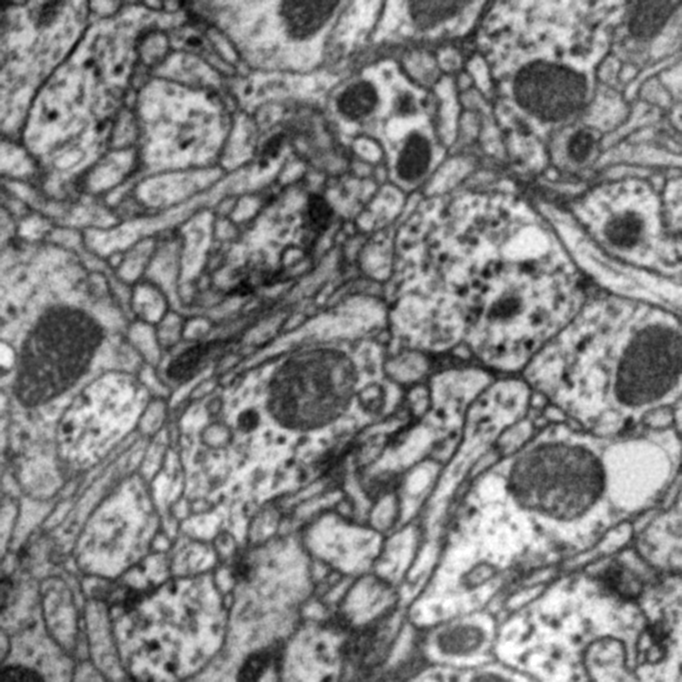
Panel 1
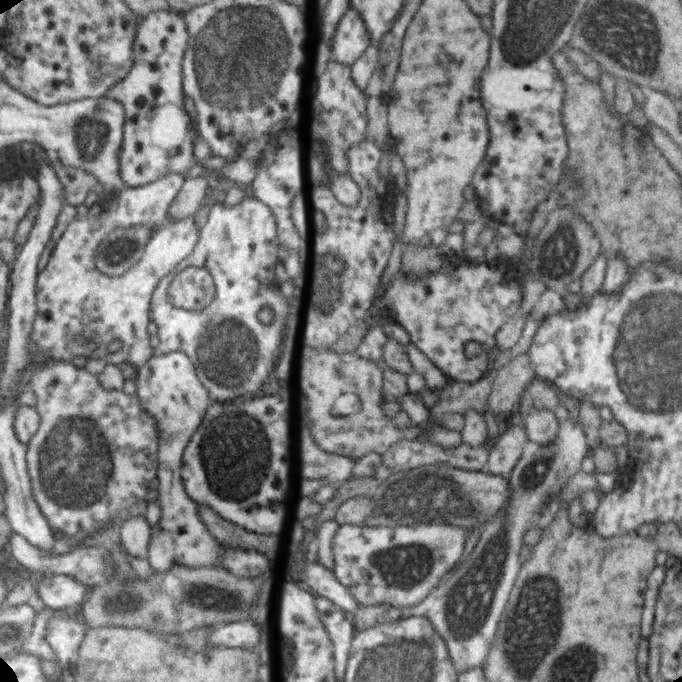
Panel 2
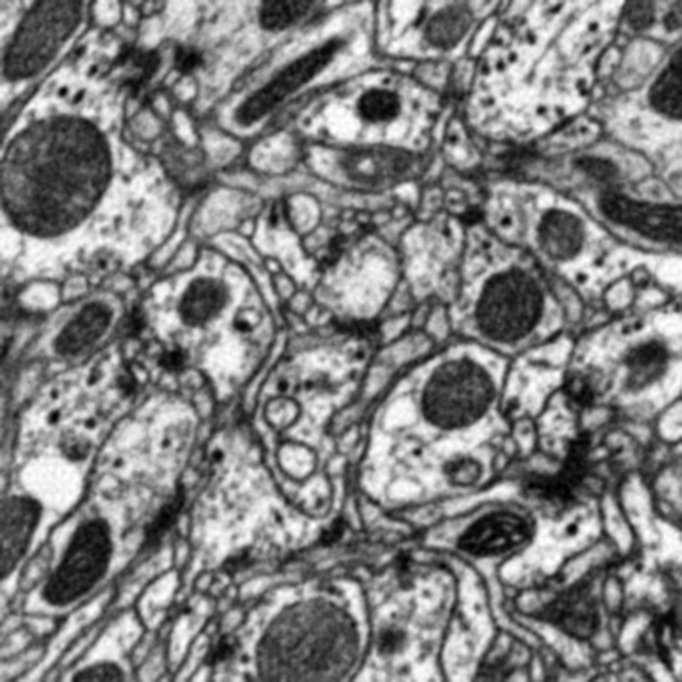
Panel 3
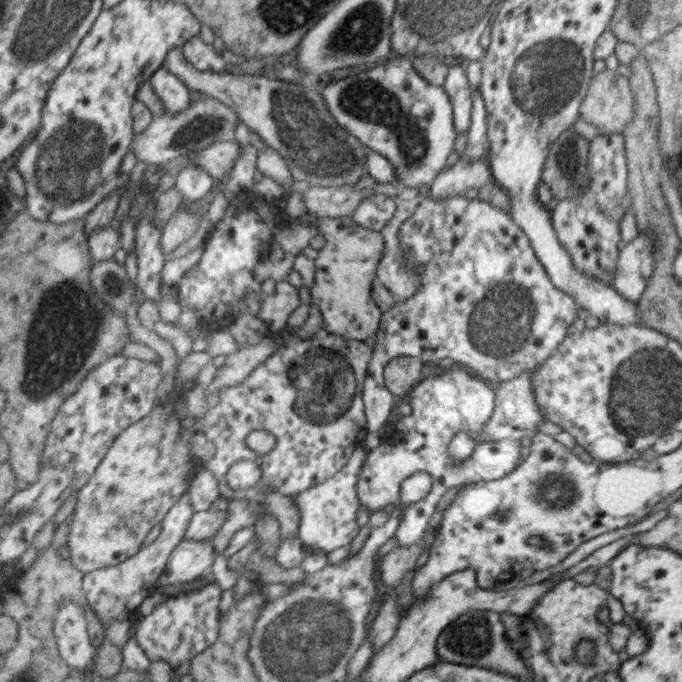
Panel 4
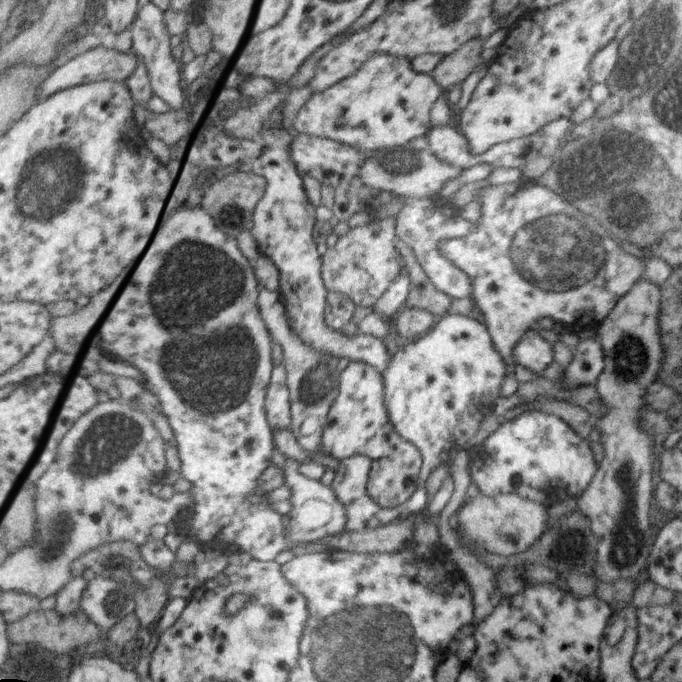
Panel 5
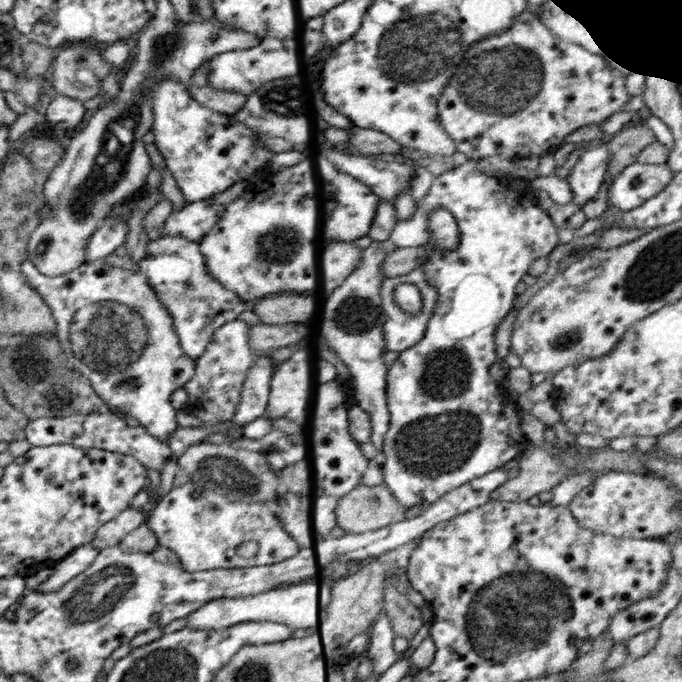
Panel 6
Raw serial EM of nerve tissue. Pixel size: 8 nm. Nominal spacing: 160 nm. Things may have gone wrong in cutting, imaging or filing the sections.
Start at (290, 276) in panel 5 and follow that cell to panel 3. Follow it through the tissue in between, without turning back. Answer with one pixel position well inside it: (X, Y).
(275, 238)

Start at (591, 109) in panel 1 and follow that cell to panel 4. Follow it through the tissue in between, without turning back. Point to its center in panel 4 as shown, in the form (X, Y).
(609, 100)

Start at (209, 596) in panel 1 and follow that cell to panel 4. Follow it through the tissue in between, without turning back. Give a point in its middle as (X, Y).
(183, 626)

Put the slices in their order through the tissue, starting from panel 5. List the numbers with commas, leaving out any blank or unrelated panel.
5, 6, 3, 2, 4, 1

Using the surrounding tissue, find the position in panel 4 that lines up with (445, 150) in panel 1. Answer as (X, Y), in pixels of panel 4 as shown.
(448, 154)

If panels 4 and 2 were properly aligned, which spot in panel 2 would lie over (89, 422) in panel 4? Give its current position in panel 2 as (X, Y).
(518, 140)

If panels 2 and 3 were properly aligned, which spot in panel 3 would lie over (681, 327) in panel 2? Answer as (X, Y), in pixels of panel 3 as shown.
(30, 188)

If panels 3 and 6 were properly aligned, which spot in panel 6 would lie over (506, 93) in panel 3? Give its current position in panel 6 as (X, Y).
(90, 491)

